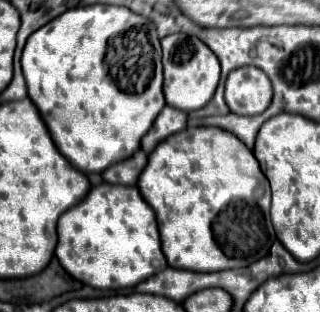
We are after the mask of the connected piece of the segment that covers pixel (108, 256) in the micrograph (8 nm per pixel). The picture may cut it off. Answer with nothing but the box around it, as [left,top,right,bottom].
[55,182,167,290]

